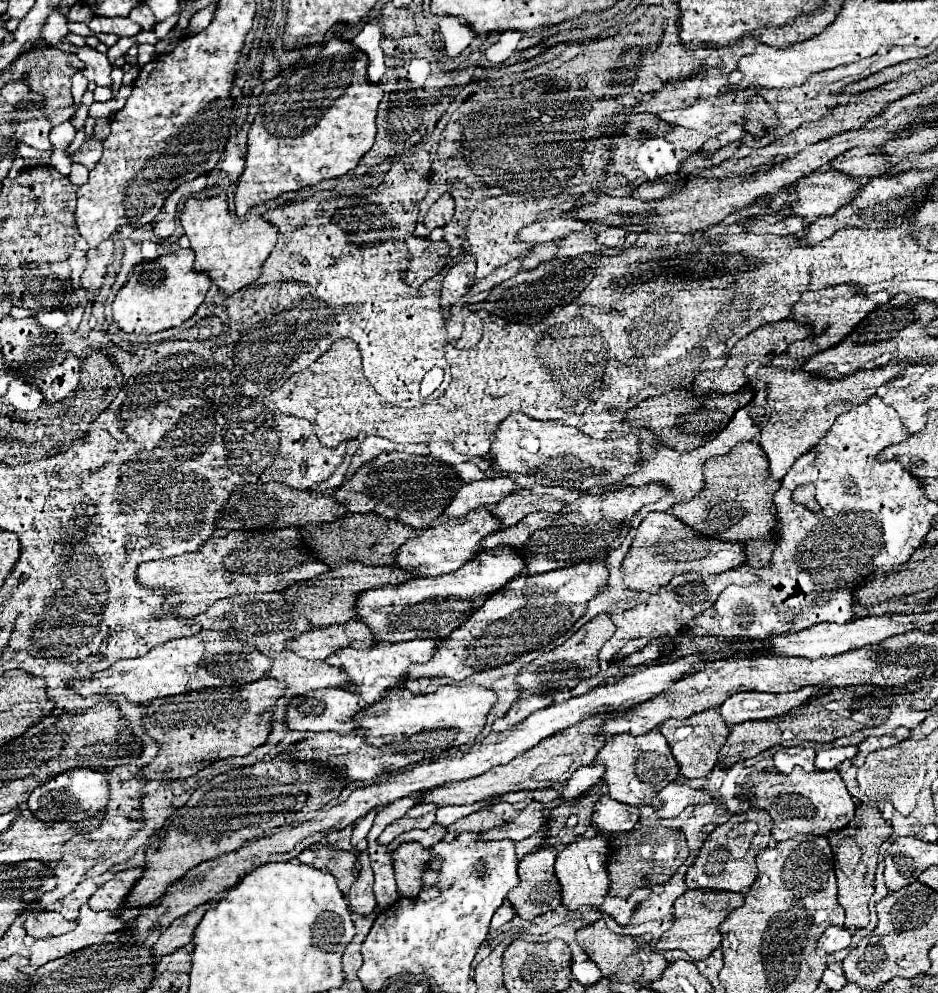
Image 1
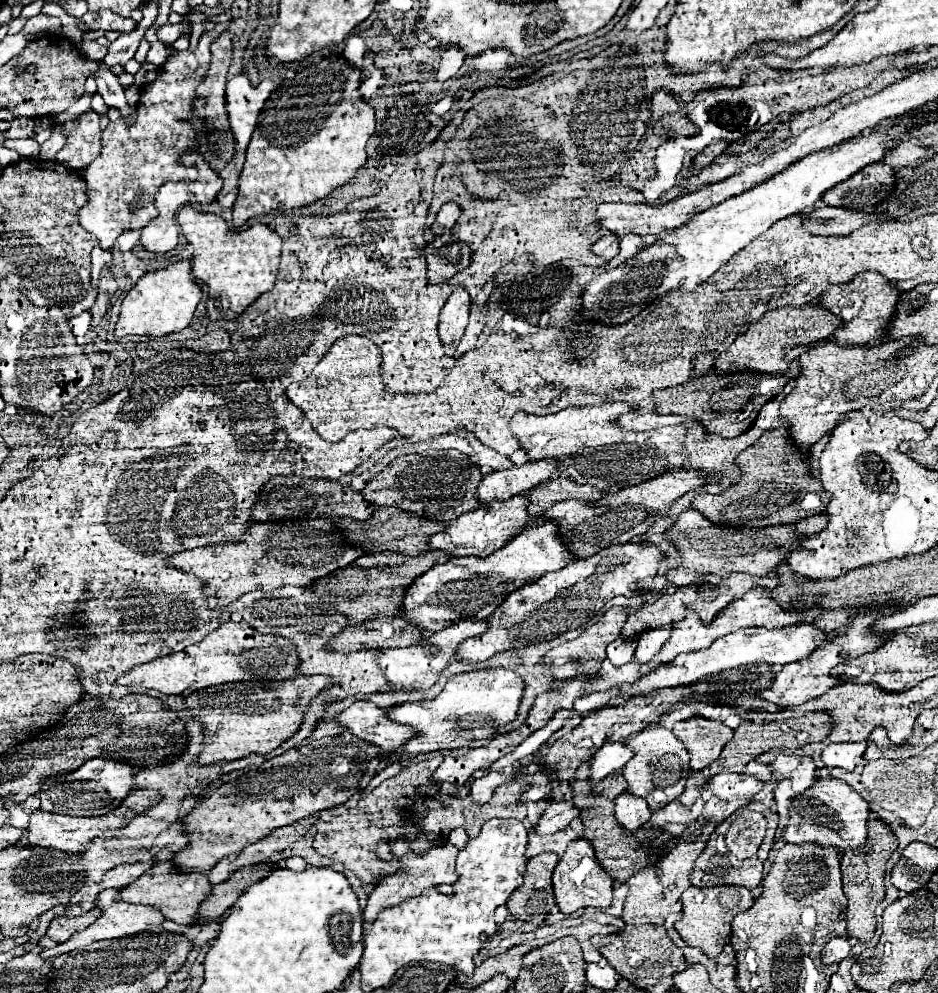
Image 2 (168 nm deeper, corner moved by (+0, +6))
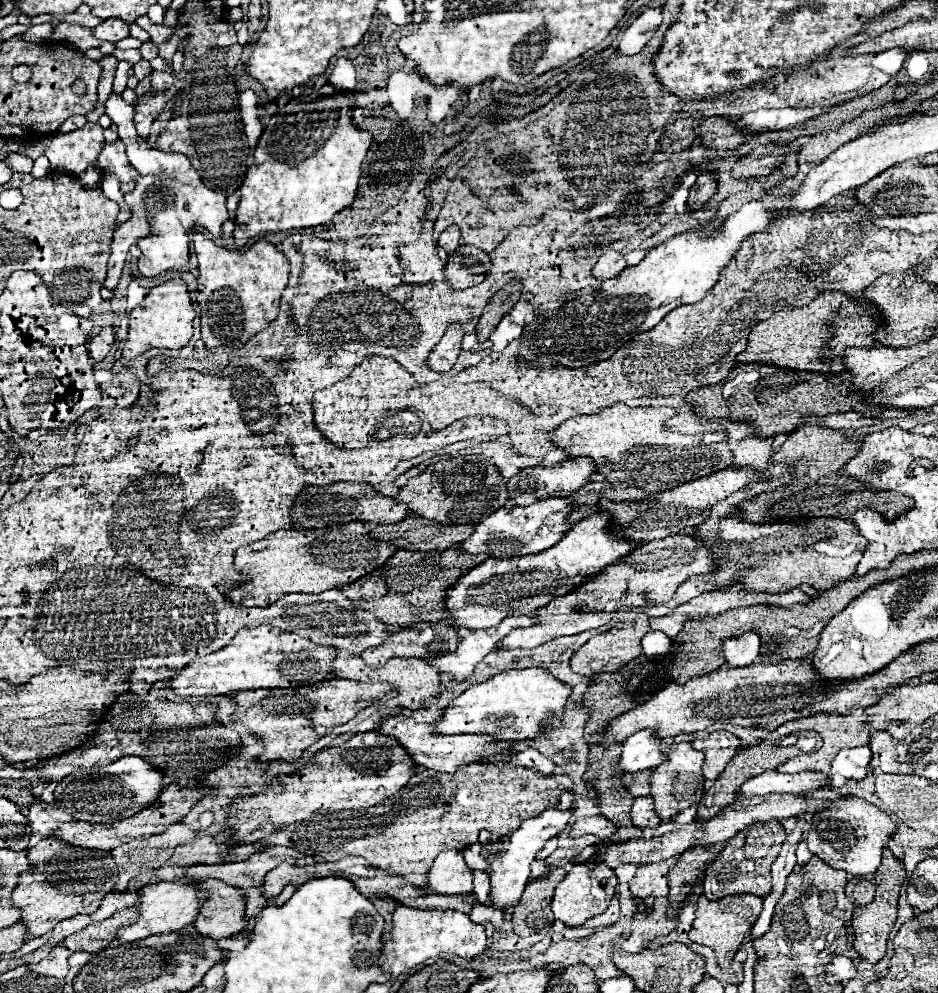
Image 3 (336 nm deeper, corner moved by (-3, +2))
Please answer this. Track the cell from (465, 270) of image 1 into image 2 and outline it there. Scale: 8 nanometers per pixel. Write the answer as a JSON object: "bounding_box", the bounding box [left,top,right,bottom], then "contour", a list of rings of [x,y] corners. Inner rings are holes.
{"bounding_box":[439,287,471,355],"contour":[[[455,287],[447,299],[447,303],[441,309],[439,315],[439,337],[445,347],[447,355],[453,355],[457,349],[457,343],[467,327],[471,297],[465,287]]]}

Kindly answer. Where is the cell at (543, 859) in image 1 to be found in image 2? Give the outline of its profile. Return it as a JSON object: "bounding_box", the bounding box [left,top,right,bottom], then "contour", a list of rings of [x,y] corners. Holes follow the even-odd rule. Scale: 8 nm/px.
{"bounding_box":[507,853,559,925],"contour":[[[541,853],[531,857],[525,867],[523,885],[515,889],[507,901],[509,913],[515,919],[541,925],[547,913],[557,905],[553,897],[551,875],[559,857],[555,853]]]}

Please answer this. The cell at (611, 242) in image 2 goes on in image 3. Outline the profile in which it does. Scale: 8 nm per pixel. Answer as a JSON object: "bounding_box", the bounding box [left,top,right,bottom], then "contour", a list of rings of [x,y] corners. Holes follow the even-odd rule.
{"bounding_box":[592,251,626,281],"contour":[[[606,251],[600,259],[598,259],[598,263],[594,265],[594,269],[592,269],[592,275],[596,277],[596,279],[600,279],[600,281],[606,281],[606,279],[612,279],[612,277],[616,277],[616,275],[620,275],[622,271],[626,269],[626,261],[624,261],[624,257],[618,253],[618,251]]]}

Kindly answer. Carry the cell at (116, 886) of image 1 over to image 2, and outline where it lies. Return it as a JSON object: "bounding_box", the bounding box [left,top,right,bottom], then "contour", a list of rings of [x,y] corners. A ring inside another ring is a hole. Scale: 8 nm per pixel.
{"bounding_box":[119,861,213,925],"contour":[[[159,861],[149,871],[145,871],[141,877],[137,877],[129,885],[121,887],[119,895],[125,903],[153,905],[153,907],[161,909],[161,913],[165,913],[167,919],[189,925],[195,921],[197,907],[211,893],[211,889],[213,889],[213,885],[209,883],[205,873],[177,873],[177,869],[171,865],[171,861]]]}

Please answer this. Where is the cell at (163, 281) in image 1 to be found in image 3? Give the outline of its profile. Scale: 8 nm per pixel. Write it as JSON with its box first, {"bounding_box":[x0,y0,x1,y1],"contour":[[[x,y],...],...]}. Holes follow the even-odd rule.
{"bounding_box":[124,279,194,359],"contour":[[[170,279],[154,289],[144,297],[144,301],[130,311],[130,333],[124,345],[124,359],[132,359],[142,355],[152,347],[160,349],[180,349],[192,339],[192,321],[194,321],[194,307],[190,301],[190,293],[182,279]]]}

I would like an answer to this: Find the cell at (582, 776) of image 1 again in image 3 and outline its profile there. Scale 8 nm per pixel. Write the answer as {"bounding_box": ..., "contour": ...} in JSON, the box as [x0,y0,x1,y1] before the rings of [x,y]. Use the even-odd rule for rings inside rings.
{"bounding_box":[620,729,666,773],"contour":[[[652,729],[638,731],[630,735],[624,741],[620,767],[628,773],[642,771],[642,769],[654,769],[656,765],[662,765],[666,761],[666,753],[662,751],[662,739],[652,733]]]}

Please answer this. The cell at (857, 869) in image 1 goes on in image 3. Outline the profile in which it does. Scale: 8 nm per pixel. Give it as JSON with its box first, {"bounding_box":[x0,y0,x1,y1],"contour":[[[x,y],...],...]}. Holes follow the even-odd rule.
{"bounding_box":[846,849,906,963],"contour":[[[884,849],[882,865],[876,873],[872,873],[868,877],[862,877],[862,879],[854,877],[846,885],[846,897],[856,907],[854,917],[852,917],[854,949],[862,959],[866,959],[870,963],[878,963],[886,955],[888,935],[890,935],[890,931],[894,927],[894,921],[898,917],[898,897],[900,897],[900,887],[902,887],[904,879],[906,879],[904,865],[894,859],[890,849]]]}

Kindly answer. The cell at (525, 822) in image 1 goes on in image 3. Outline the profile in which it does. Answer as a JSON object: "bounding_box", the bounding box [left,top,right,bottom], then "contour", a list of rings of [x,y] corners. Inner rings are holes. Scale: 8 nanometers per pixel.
{"bounding_box":[570,815,616,841],"contour":[[[604,815],[598,817],[588,817],[588,819],[578,819],[572,827],[570,827],[570,835],[572,837],[582,837],[584,833],[596,835],[602,841],[608,841],[614,833],[616,833],[616,825],[612,821],[608,821]]]}

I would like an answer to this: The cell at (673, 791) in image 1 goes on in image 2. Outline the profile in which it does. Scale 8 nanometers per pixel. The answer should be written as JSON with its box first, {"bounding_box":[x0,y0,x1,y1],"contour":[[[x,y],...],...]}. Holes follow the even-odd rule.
{"bounding_box":[701,773,763,801],"contour":[[[719,773],[701,785],[703,791],[713,791],[715,797],[731,801],[737,797],[753,797],[763,789],[763,781],[741,773]]]}

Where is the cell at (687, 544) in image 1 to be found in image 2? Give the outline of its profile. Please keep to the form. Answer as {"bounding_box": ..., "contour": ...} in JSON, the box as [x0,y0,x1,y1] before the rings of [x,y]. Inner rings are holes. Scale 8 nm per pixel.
{"bounding_box":[663,509,801,585],"contour":[[[687,509],[683,511],[675,523],[663,533],[677,549],[681,565],[667,571],[665,579],[673,585],[691,585],[697,575],[713,573],[717,577],[727,577],[729,573],[749,573],[749,575],[767,575],[771,573],[779,561],[783,559],[783,549],[791,551],[799,547],[801,535],[793,531],[793,525],[777,525],[767,529],[731,529],[719,527],[709,519],[701,517],[701,513]]]}

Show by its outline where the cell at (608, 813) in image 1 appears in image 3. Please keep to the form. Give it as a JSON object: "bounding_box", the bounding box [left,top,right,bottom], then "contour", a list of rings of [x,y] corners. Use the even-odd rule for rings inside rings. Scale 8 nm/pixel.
{"bounding_box":[632,797,660,829],"contour":[[[636,797],[632,805],[632,821],[638,829],[654,829],[660,825],[660,817],[656,817],[652,797]]]}

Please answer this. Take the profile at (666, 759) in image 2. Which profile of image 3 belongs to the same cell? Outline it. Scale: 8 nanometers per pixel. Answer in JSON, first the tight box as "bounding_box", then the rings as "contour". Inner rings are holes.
{"bounding_box":[650,743,704,819],"contour":[[[672,743],[666,745],[664,753],[668,755],[668,761],[660,767],[654,769],[650,777],[650,797],[656,803],[656,813],[660,819],[672,819],[678,815],[682,809],[694,805],[700,801],[704,795],[704,775],[702,775],[702,765],[704,765],[704,753],[696,751],[690,743]]]}

